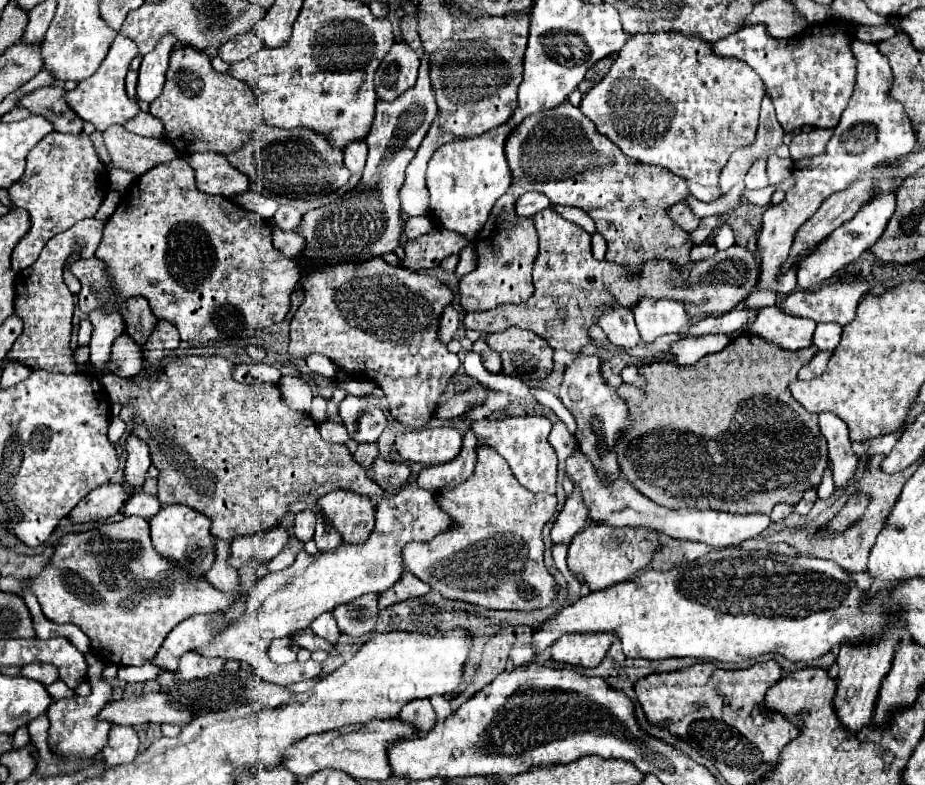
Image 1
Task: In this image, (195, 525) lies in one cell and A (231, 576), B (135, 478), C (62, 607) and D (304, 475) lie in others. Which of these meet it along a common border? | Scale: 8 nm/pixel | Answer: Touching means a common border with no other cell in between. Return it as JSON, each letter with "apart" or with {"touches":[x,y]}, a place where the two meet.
{"A":{"touches":[215,557]},"B":"apart","C":{"touches":[168,558]},"D":{"touches":[195,510]}}

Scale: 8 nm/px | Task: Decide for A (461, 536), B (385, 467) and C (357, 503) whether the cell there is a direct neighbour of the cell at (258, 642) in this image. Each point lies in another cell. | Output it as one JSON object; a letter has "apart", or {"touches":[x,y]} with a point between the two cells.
{"A":{"touches":[432,538]},"B":{"touches":[397,491]},"C":{"touches":[369,535]}}

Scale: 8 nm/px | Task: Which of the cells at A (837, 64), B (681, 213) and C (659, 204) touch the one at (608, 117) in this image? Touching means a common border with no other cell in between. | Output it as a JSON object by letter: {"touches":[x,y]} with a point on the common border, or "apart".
{"A":{"touches":[743,62]},"B":"apart","C":{"touches":[664,168]}}

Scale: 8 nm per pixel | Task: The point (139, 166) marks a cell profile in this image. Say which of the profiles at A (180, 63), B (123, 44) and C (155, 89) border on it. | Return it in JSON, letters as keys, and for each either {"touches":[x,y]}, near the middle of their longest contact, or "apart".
{"A":{"touches":[173,147]},"B":{"touches":[113,124]},"C":"apart"}

